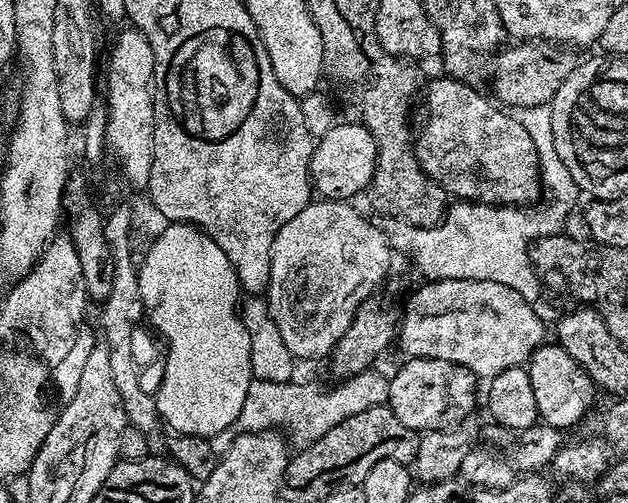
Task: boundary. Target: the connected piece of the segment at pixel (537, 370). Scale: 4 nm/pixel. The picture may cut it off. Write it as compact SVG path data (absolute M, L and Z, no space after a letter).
M545 342L534 350L527 362L530 374L530 386L534 389L534 398L538 402L538 414L543 423L561 430L572 428L592 408L598 389L592 379L566 354L559 342Z

